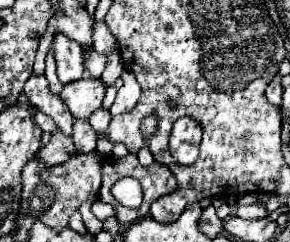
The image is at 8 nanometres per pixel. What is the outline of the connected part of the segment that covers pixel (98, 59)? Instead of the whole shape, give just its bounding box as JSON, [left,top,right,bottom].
[84,50,106,78]

